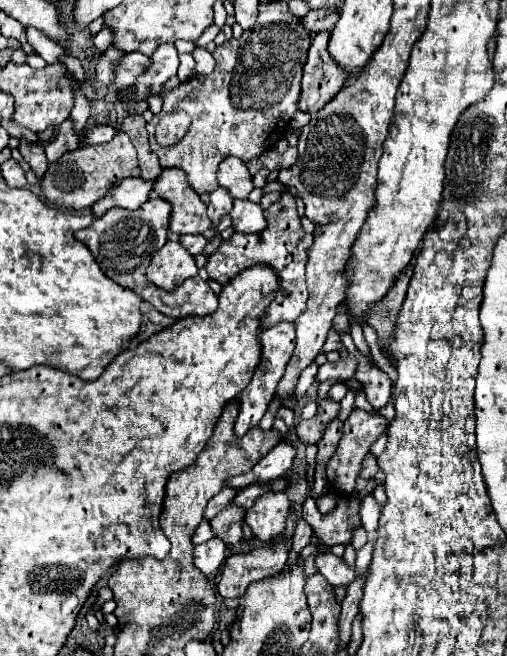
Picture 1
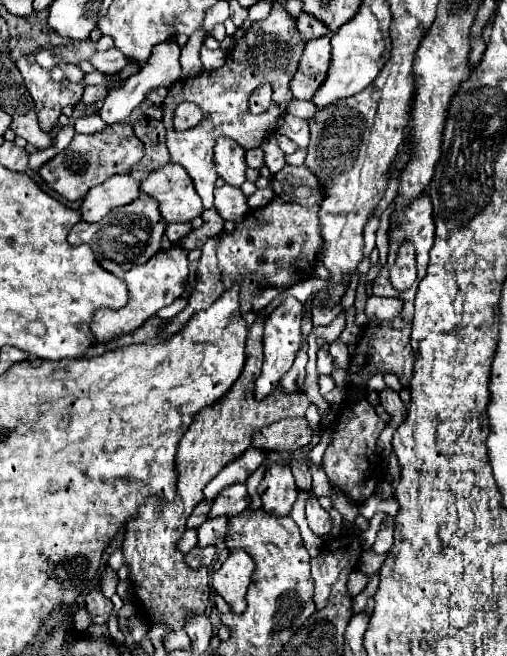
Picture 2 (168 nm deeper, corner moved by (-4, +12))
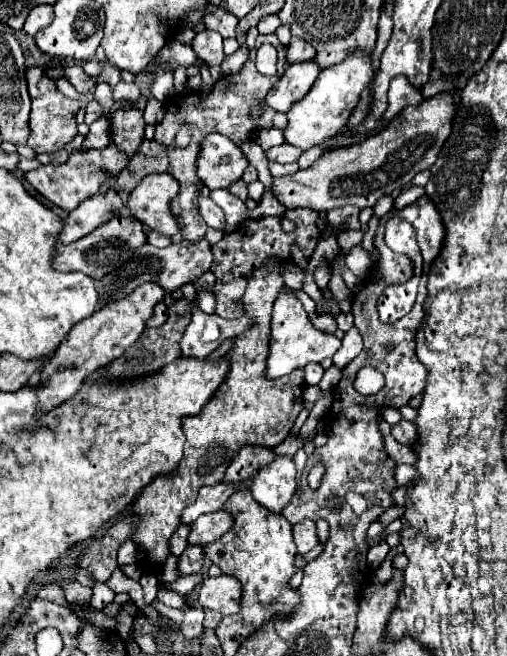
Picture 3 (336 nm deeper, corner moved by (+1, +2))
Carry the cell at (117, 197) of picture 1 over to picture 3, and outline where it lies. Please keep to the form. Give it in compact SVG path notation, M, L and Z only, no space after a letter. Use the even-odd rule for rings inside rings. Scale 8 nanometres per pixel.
M110 190L106 194L98 192L90 198L86 198L76 210L72 210L66 216L64 228L58 236L58 244L70 244L70 242L86 236L100 224L108 222L120 208L122 208L122 198L114 190Z

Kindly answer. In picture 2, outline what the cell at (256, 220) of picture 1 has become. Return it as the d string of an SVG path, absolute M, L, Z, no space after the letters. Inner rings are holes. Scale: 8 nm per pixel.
M225 184L221 188L215 188L215 210L225 220L243 222L247 212L249 212L247 196L243 194L241 188L231 188L229 184Z

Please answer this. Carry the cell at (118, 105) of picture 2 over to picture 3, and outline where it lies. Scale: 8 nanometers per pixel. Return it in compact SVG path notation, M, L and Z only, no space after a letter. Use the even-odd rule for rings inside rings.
M104 116L90 126L90 134L82 142L82 150L106 148L110 144L110 118Z

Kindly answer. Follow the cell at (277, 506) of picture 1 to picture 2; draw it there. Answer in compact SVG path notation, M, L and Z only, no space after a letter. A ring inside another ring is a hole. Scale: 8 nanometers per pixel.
M273 464L267 468L257 488L263 508L273 516L289 516L297 500L297 486L289 466Z

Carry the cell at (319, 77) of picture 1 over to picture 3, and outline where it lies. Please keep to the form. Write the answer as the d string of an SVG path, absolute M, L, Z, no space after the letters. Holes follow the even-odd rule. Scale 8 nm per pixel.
M314 60L290 64L280 78L280 82L274 84L274 88L266 96L266 104L276 112L288 112L288 108L298 102L308 90L312 88L316 76L318 76L318 64Z

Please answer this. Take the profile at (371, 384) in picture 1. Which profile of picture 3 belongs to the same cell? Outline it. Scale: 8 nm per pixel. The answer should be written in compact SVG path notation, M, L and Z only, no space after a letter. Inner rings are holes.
M400 420L396 426L392 426L392 436L398 442L410 446L410 442L414 442L414 424L406 422L406 420Z

